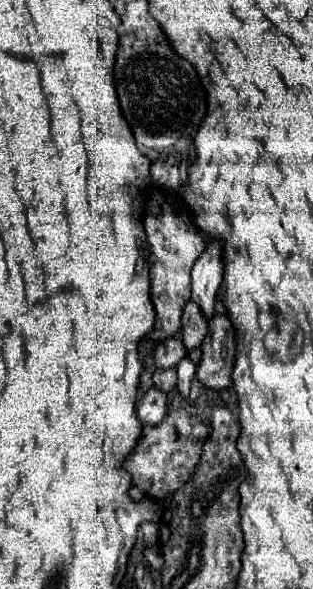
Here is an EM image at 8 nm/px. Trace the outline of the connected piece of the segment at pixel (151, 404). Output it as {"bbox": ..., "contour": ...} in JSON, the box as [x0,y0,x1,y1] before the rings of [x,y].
{"bbox":[135,387,167,425],"contour":[[[151,387],[135,405],[135,413],[137,413],[139,421],[145,425],[155,425],[155,423],[163,421],[165,401],[167,401],[165,393],[159,391],[157,387]]]}

